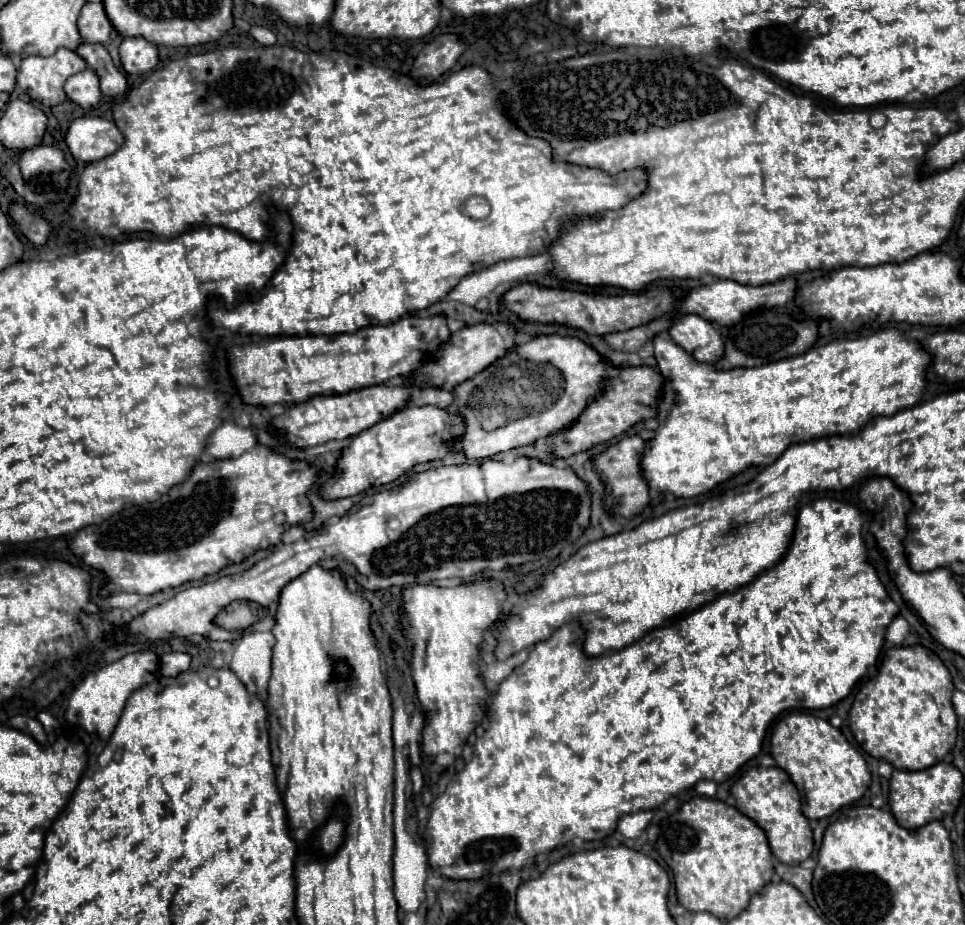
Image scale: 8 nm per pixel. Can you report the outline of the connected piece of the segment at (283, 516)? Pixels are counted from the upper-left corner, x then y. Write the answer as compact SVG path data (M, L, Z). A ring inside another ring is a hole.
M256 444L252 450L244 452L238 458L196 464L190 478L182 484L176 484L162 498L130 506L114 514L102 524L102 534L100 524L82 528L74 536L70 548L86 566L98 568L108 574L110 582L100 592L102 596L112 592L156 594L166 588L182 586L184 582L202 580L204 576L218 574L228 564L244 562L244 558L252 556L260 548L264 550L268 546L282 544L284 530L306 524L314 518L314 508L308 500L308 490L316 484L318 476L318 466L304 460L292 460L278 450L272 450L264 444Z

